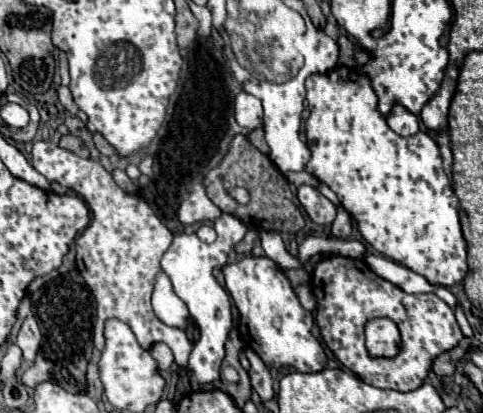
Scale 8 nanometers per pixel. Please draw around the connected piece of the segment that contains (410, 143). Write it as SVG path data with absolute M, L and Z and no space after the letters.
M339 66L325 74L307 78L307 102L311 116L305 122L311 160L305 170L325 182L341 200L341 206L357 222L365 242L379 254L421 274L433 286L453 286L467 274L467 242L459 224L459 200L443 172L443 162L435 140L425 132L411 138L395 134L377 112L377 96L369 80L359 72L343 72Z

